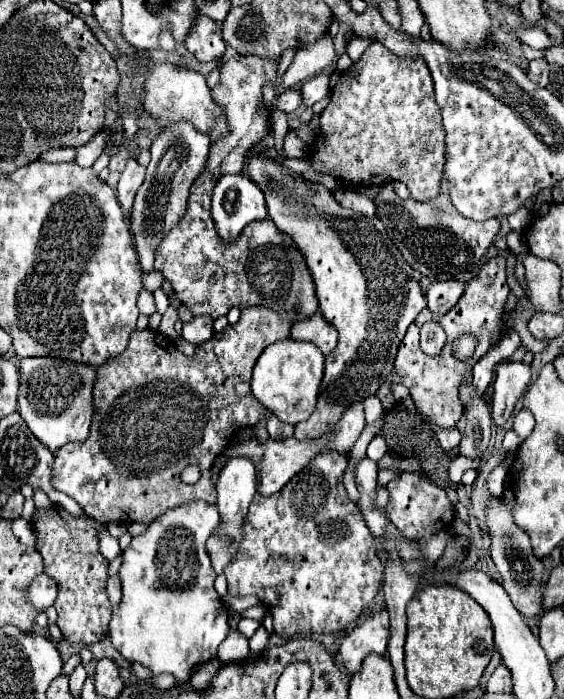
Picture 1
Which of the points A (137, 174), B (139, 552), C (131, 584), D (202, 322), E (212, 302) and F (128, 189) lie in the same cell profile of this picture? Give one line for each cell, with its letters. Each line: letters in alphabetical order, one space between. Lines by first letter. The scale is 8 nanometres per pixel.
A F
B C
D
E

